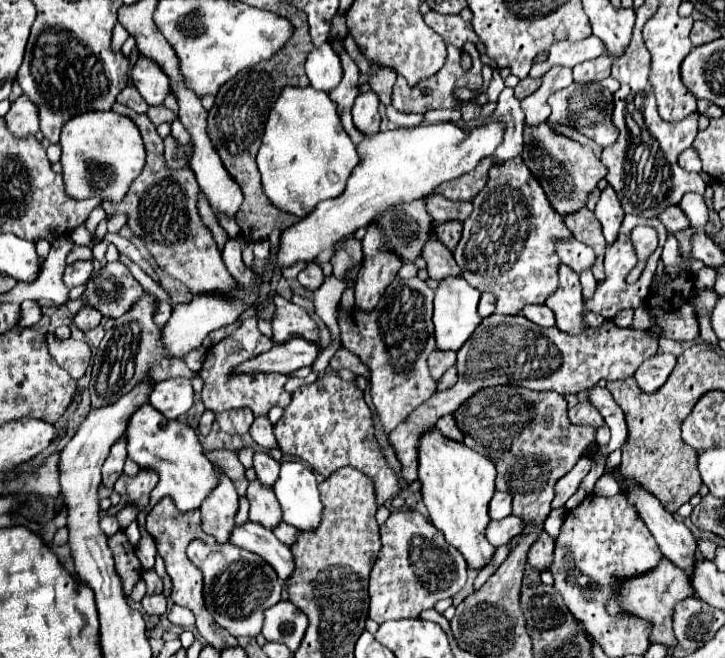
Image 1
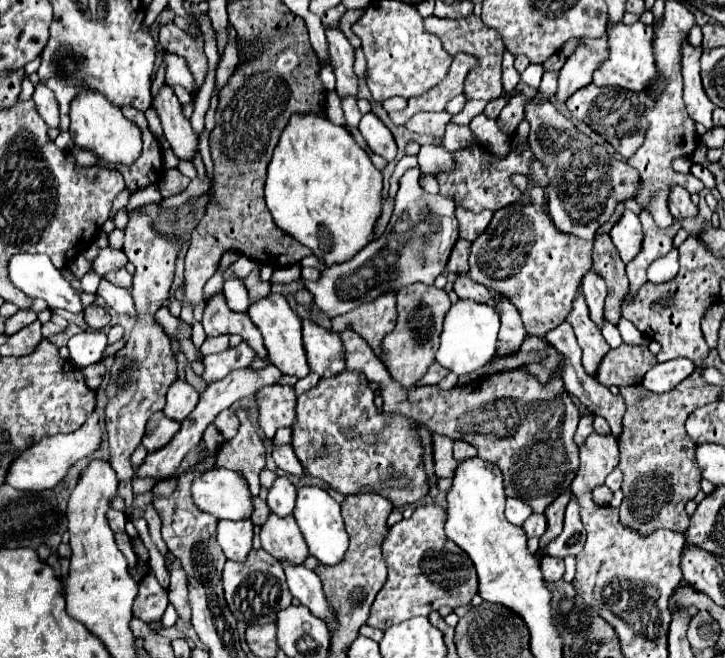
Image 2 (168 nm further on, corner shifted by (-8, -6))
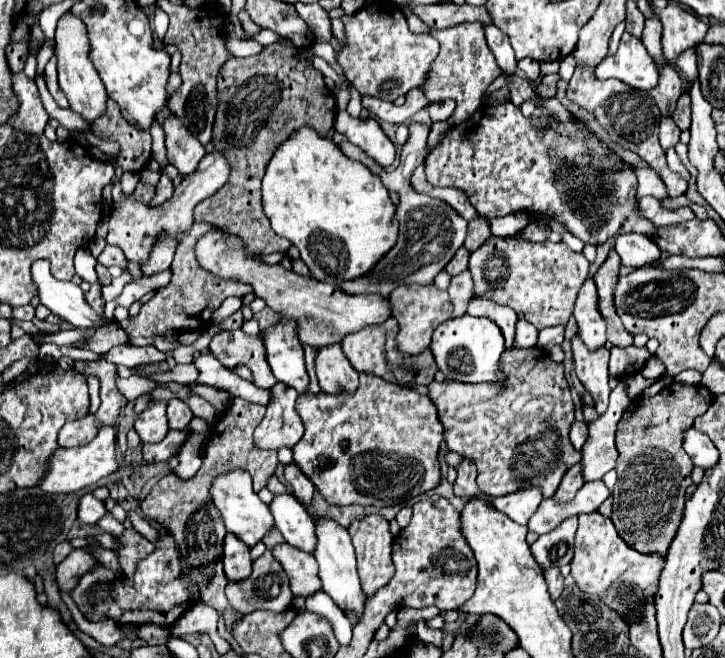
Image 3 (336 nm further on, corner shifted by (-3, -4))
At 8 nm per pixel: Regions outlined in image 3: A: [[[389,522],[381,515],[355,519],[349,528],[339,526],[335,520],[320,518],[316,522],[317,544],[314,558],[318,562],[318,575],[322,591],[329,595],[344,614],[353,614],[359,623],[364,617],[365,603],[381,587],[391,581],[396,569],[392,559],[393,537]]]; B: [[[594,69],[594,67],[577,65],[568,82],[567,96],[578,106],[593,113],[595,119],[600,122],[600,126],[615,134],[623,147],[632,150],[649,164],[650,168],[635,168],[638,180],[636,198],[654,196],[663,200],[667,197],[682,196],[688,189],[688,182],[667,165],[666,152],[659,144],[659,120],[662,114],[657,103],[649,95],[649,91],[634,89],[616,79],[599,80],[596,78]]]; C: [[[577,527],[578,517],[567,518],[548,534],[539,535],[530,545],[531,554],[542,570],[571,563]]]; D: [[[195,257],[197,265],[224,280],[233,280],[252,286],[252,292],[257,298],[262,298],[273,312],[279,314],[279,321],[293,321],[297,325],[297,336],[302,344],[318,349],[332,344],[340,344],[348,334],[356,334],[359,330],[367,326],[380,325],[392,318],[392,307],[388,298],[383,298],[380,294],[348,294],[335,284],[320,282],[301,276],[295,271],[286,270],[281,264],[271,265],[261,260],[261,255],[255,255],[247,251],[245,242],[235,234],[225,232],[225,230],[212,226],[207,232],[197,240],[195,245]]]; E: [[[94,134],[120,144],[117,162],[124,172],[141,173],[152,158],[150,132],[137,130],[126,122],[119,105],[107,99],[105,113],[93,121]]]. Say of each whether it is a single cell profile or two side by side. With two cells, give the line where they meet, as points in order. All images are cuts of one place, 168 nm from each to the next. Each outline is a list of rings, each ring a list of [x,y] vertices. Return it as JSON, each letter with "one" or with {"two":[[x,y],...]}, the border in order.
{"A":{"two":[[348,529],[355,553],[357,575],[362,589],[368,596]]},"B":{"two":[[650,166],[660,177],[668,196]]},"C":"one","D":"one","E":"one"}

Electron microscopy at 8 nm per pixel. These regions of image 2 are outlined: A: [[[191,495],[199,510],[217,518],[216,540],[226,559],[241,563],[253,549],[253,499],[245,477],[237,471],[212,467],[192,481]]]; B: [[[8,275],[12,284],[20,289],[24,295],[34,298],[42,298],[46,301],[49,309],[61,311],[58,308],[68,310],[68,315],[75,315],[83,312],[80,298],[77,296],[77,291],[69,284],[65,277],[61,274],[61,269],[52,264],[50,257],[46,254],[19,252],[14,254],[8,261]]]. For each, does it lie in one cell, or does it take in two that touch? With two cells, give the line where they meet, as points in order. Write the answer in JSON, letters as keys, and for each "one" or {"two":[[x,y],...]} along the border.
{"A":{"two":[[217,519],[234,519],[250,519]]},"B":"one"}

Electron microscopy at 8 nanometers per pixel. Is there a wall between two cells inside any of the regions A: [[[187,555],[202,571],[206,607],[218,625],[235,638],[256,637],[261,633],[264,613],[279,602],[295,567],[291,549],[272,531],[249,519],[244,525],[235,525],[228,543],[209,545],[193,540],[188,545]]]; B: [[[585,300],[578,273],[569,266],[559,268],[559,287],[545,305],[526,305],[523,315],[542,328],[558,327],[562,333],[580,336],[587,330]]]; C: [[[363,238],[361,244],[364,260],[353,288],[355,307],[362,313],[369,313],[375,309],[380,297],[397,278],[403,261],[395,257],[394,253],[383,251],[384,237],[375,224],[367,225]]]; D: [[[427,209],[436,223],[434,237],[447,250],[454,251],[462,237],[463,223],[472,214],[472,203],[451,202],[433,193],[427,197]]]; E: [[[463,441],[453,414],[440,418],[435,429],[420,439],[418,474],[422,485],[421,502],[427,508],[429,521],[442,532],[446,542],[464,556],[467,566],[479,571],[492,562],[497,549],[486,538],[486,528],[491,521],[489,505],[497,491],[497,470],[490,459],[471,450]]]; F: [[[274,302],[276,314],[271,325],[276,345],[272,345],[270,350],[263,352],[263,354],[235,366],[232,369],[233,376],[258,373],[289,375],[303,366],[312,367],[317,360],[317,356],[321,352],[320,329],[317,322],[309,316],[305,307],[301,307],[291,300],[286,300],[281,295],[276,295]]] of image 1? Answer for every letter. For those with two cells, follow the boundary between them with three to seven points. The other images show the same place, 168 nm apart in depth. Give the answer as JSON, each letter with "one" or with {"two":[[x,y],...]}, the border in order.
{"A":{"two":[[229,542],[257,553],[285,584]]},"B":{"two":[[544,305],[554,315],[556,326]]},"C":"one","D":{"two":[[463,222],[449,220],[436,224]]},"E":{"two":[[435,429],[443,436],[462,443]]},"F":{"two":[[276,343],[285,344],[291,338],[301,337],[320,348]]}}

